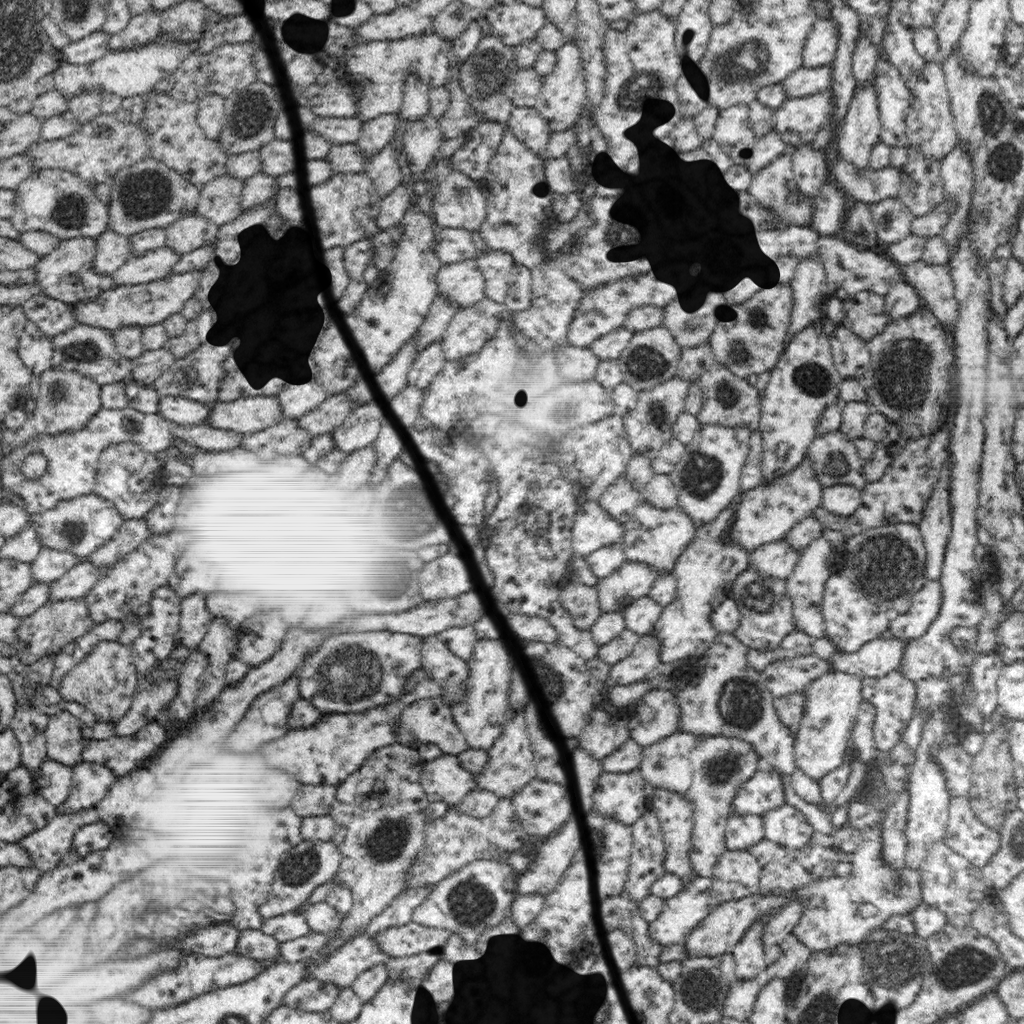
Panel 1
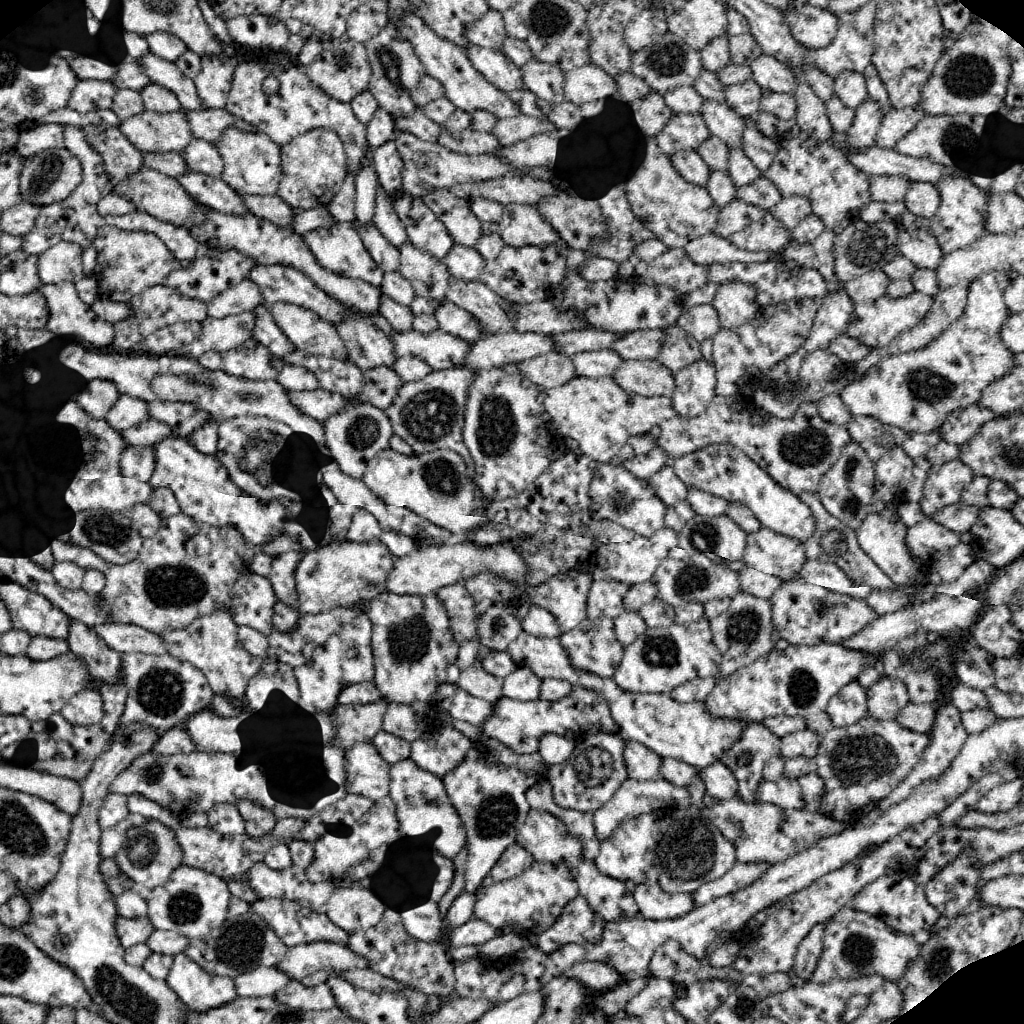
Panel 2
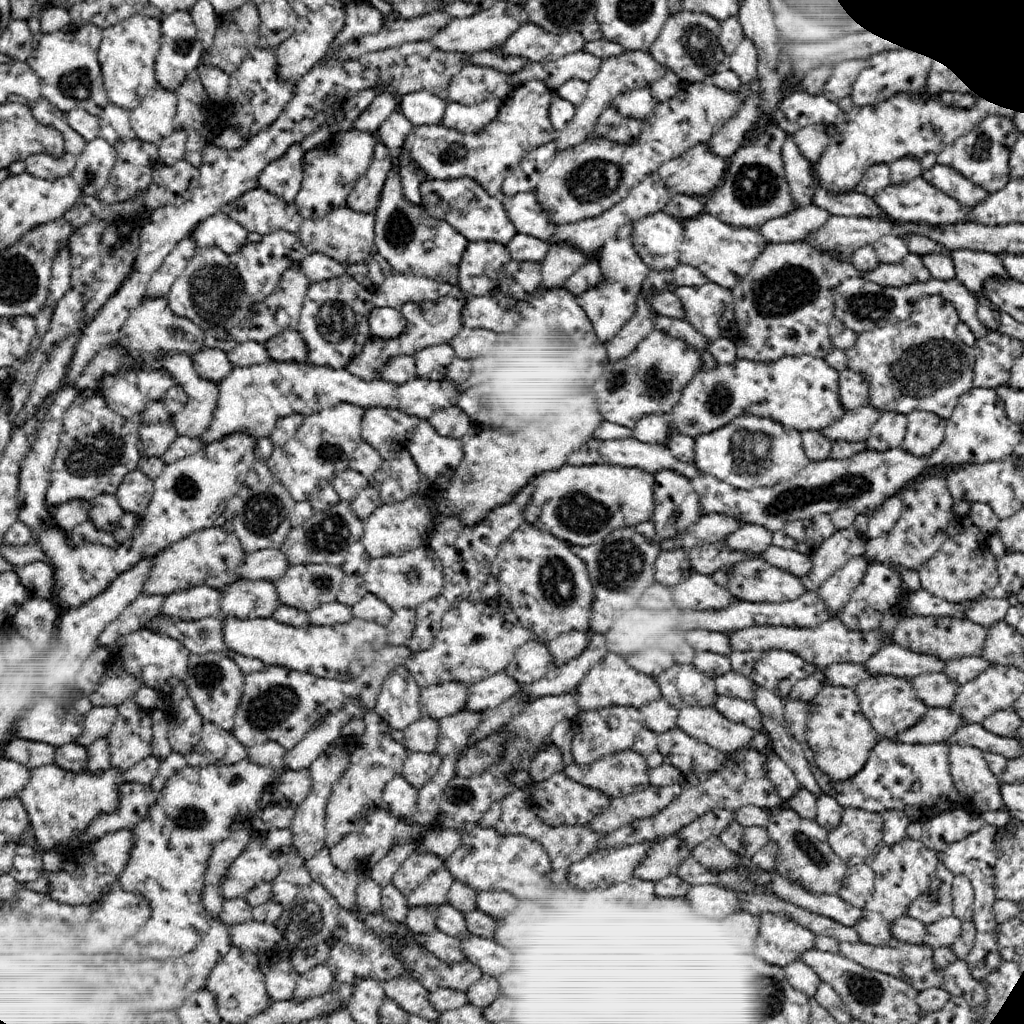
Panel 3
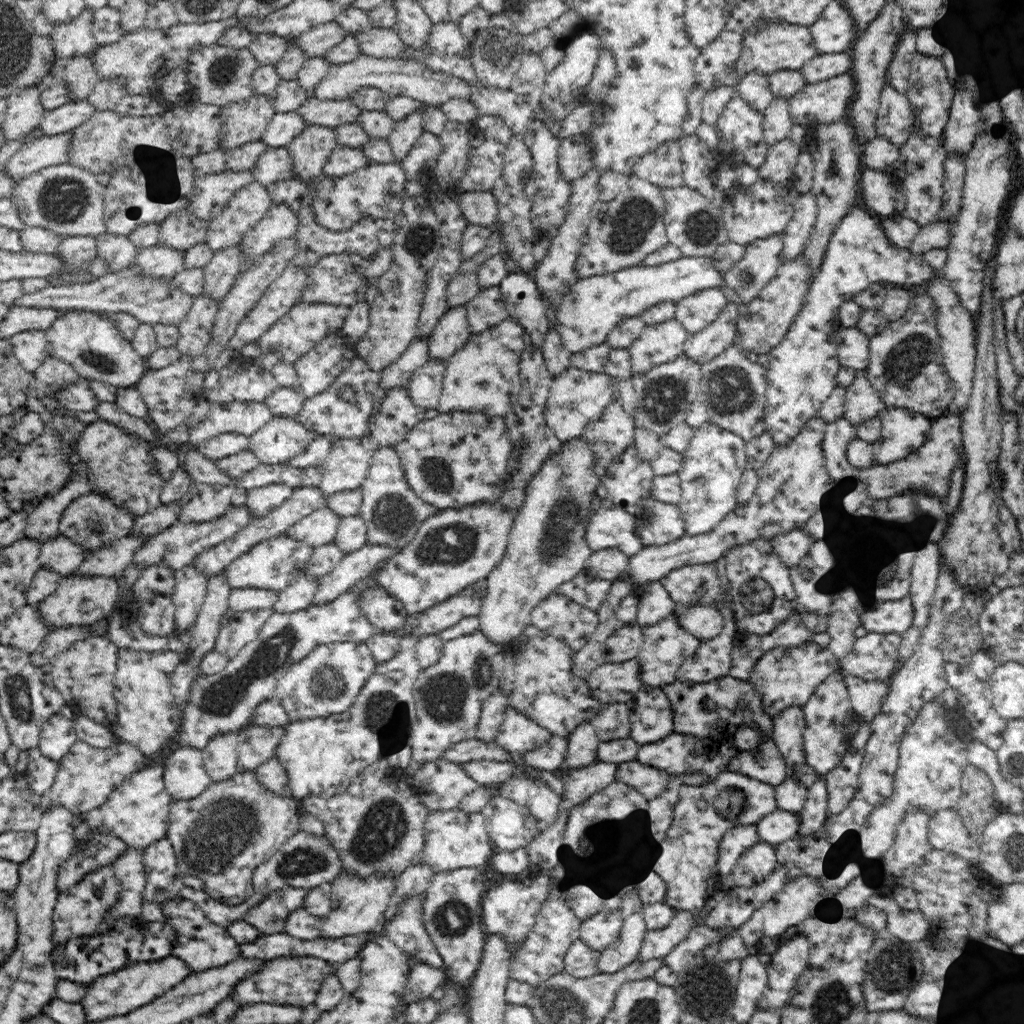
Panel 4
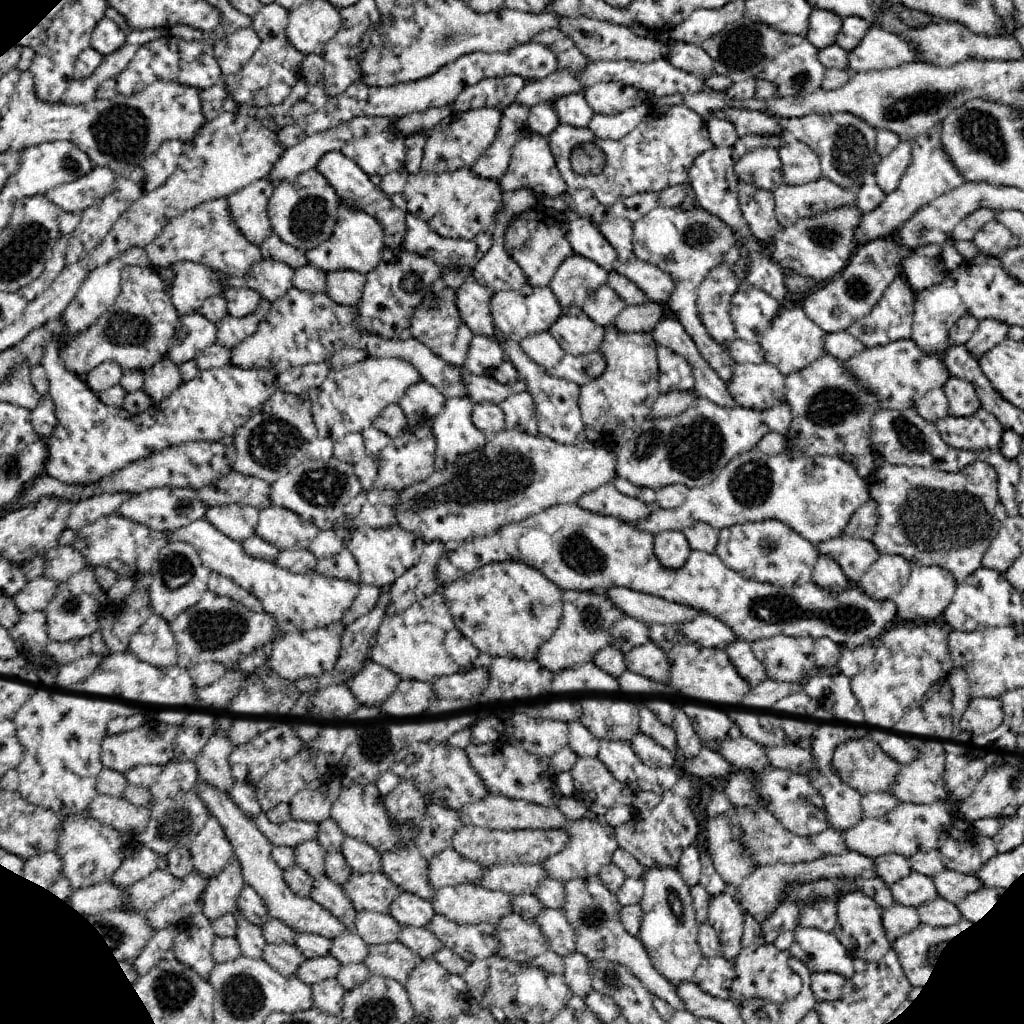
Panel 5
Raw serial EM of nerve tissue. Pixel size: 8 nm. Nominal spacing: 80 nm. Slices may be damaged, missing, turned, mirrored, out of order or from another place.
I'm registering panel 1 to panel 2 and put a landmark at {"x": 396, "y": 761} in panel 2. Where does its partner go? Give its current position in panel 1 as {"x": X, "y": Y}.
{"x": 631, "y": 761}

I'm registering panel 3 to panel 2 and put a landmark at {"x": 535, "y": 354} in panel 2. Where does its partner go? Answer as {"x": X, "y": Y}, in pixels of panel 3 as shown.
{"x": 555, "y": 666}

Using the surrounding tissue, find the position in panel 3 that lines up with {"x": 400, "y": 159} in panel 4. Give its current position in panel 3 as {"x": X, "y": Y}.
{"x": 442, "y": 876}

